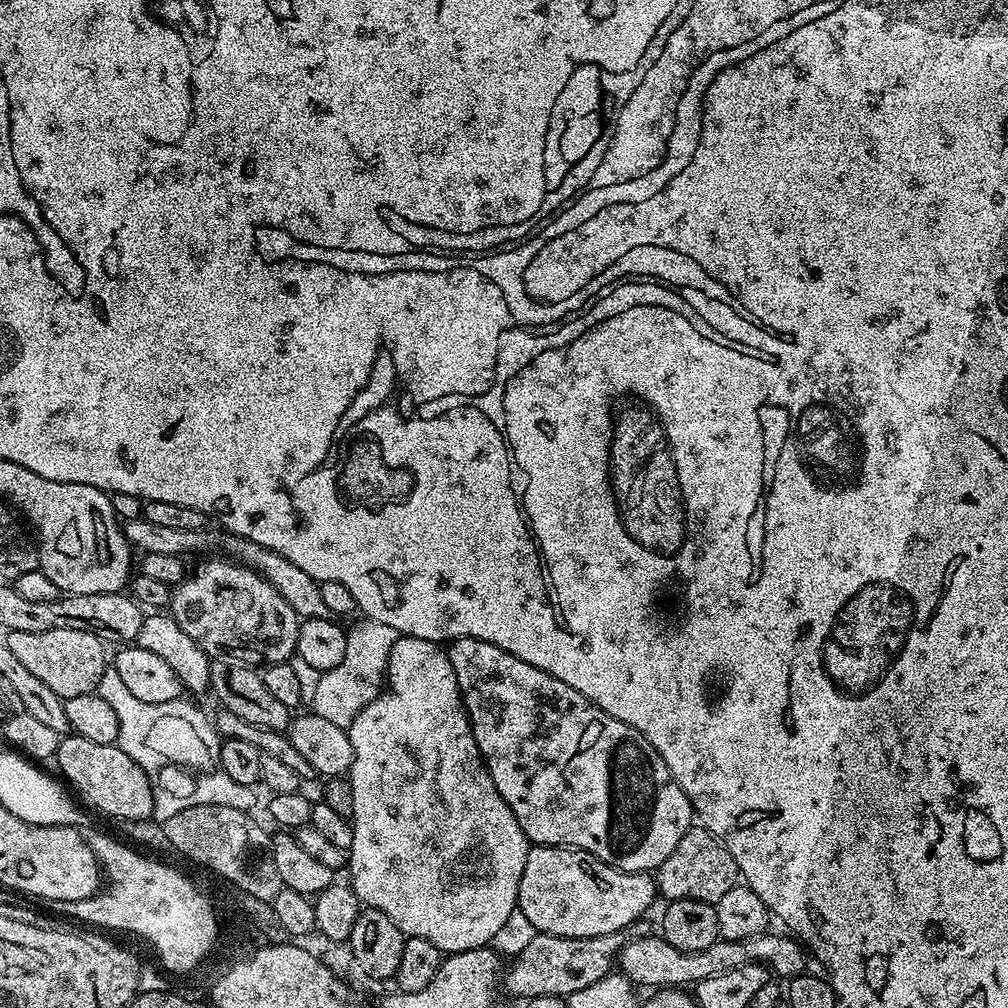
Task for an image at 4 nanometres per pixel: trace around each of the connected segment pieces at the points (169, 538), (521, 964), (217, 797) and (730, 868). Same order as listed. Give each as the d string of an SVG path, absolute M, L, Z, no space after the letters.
M143 515L133 520L123 521L122 527L128 543L137 553L149 552L150 554L174 554L175 556L184 556L189 554L188 552L220 553L227 559L234 560L246 568L254 570L262 578L266 578L266 582L270 582L270 586L274 586L274 590L278 590L278 594L282 594L282 598L286 598L286 602L290 602L290 606L296 611L297 616L306 620L313 620L329 615L322 602L322 590L319 583L314 578L310 578L310 574L306 574L306 570L294 566L294 562L290 562L290 558L282 558L282 554L278 554L266 546L258 546L258 542L250 542L246 538L236 536L233 532L223 530L217 530L217 532L169 530L166 526L145 520Z
M624 932L594 938L562 938L561 936L533 935L533 940L512 960L512 969L502 976L502 988L512 996L559 996L567 998L586 986L594 986L613 971L614 961L626 943Z
M115 666L105 667L98 694L110 702L118 716L116 743L146 774L152 787L154 806L151 819L163 822L190 810L190 806L217 804L234 806L234 810L248 812L256 804L256 796L247 784L234 782L222 770L220 761L221 737L211 719L204 717L187 698L170 702L138 702L122 682Z
M693 826L686 830L686 834L682 834L670 858L666 858L666 862L655 869L654 879L656 891L665 901L697 900L715 905L722 894L726 894L726 890L737 887L738 873L734 858L730 858L723 844L711 836L707 828Z

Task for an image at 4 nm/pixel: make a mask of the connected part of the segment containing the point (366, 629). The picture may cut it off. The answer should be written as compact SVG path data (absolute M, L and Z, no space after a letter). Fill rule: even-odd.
M360 618L353 628L347 629L346 655L342 662L329 672L319 673L316 685L311 685L311 711L318 713L326 722L334 722L334 726L347 729L353 718L379 696L386 684L388 659L390 650L398 638L394 626L386 626L386 622Z

